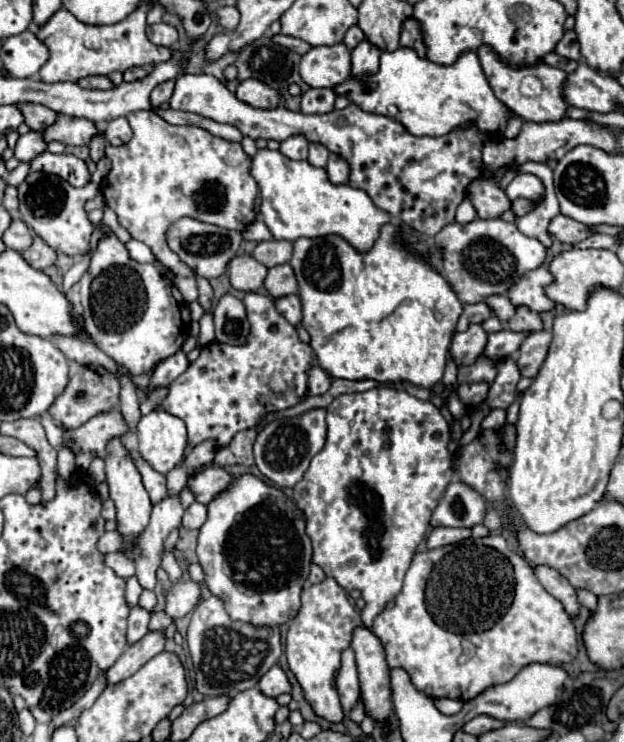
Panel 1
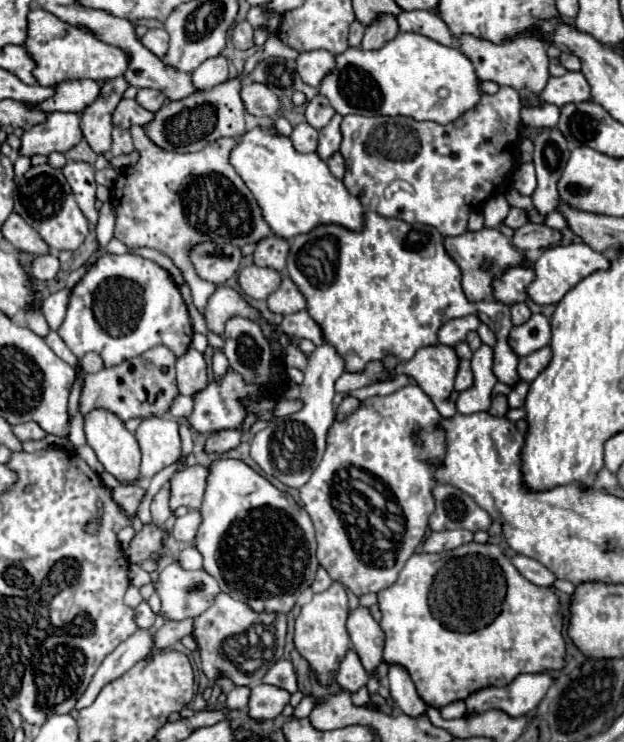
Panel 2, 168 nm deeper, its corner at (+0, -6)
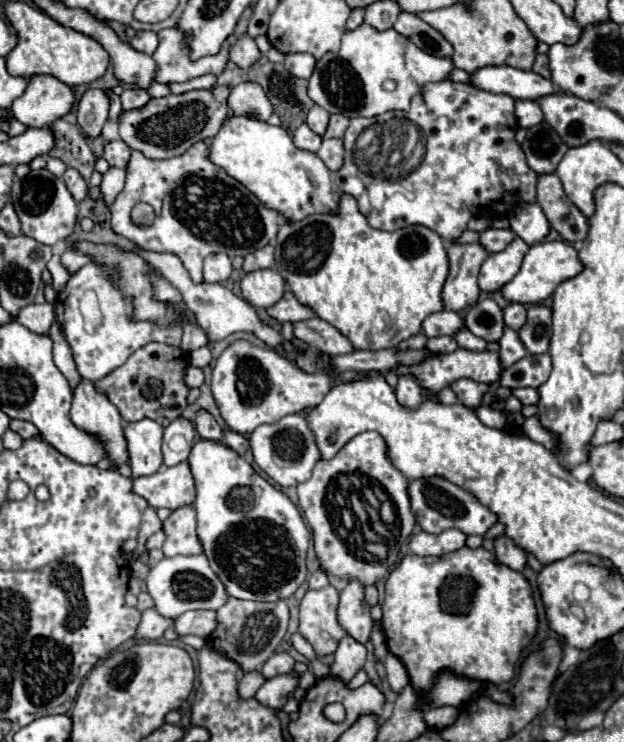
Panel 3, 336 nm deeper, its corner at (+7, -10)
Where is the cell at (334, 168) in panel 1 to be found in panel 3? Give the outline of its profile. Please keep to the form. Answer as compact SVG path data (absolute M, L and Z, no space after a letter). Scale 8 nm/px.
M342 138L338 140L322 140L322 148L318 150L320 160L330 168L330 170L340 170L344 162L344 144Z

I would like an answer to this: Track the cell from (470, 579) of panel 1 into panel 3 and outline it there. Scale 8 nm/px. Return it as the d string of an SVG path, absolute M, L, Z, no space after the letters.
M460 548L442 556L416 556L406 554L390 572L384 588L382 602L382 626L388 650L398 656L408 668L412 686L422 694L426 692L436 674L452 670L458 676L466 676L480 682L504 686L514 678L514 664L520 658L522 648L530 644L536 634L536 606L528 580L506 568L496 556L484 548Z

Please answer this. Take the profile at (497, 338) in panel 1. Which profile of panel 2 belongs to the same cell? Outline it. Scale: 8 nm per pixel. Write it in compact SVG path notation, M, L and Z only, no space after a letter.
M533 314L525 324L515 326L509 334L509 346L517 356L527 356L551 340L551 326L543 314Z

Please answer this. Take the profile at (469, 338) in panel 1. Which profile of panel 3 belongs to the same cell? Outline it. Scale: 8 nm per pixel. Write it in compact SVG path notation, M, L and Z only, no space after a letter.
M460 328L456 334L454 334L454 340L458 342L460 348L464 350L472 350L472 352L484 352L486 350L486 340L474 336L468 328Z

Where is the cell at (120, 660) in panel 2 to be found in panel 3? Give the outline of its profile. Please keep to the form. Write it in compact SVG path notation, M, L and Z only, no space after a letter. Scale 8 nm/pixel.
M148 608L146 612L142 612L142 622L138 626L136 636L146 640L158 640L164 636L168 628L172 628L172 624L174 624L174 618L166 620L166 616L162 616L156 608Z

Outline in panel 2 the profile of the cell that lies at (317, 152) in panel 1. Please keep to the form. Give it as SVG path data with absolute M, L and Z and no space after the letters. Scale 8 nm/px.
M335 114L333 120L329 122L329 126L325 126L319 132L319 146L317 146L317 154L321 156L321 160L329 160L337 150L339 150L339 142L341 142L341 132L335 124L341 122L341 116Z

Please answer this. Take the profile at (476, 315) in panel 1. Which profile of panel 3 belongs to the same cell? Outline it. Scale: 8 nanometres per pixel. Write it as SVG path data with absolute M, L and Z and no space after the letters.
M448 310L430 314L430 316L422 322L424 334L426 334L428 338L432 338L432 336L442 336L442 334L454 336L462 326L464 326L464 320L462 320L456 312L448 312Z

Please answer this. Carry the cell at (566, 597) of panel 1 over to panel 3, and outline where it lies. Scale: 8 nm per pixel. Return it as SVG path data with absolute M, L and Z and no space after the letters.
M504 534L494 538L494 554L500 564L506 564L518 572L526 566L526 552L522 548L518 548L514 544L514 540L510 540Z

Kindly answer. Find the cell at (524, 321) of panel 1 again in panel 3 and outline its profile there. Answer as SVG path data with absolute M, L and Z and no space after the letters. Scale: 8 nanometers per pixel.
M508 304L504 308L504 320L506 320L506 326L508 328L514 328L516 332L526 324L526 308L522 304Z

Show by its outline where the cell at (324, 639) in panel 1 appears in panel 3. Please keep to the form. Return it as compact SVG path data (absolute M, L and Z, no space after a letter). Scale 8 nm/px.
M334 586L308 590L300 602L300 634L314 646L318 656L336 652L346 630L336 620L340 592Z

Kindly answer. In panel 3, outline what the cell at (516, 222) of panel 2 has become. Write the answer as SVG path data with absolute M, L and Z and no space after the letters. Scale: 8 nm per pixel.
M520 204L516 206L512 218L510 218L510 228L516 236L520 236L528 246L542 242L548 232L550 232L550 222L546 220L542 208L534 204Z

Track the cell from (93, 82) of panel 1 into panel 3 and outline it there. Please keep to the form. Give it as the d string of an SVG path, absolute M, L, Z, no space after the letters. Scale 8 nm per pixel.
M32 76L28 88L12 104L12 116L30 128L46 128L70 112L74 92L52 76Z

